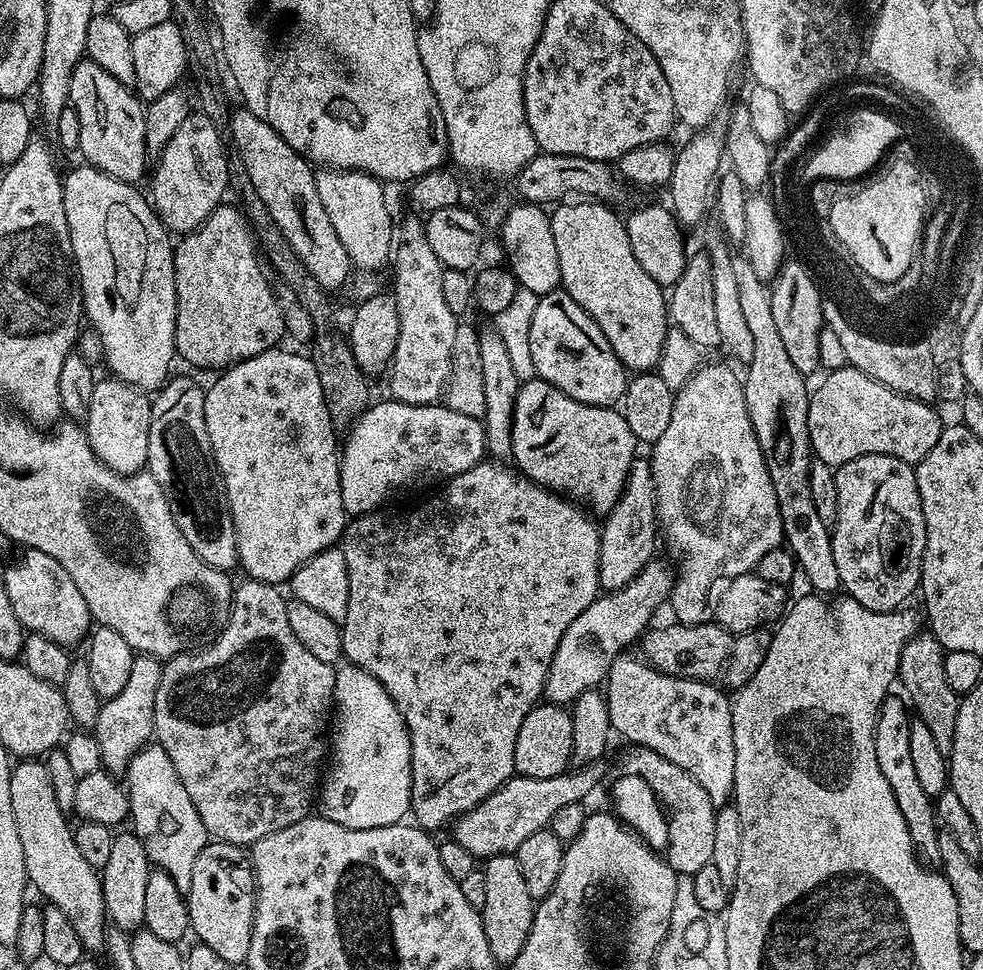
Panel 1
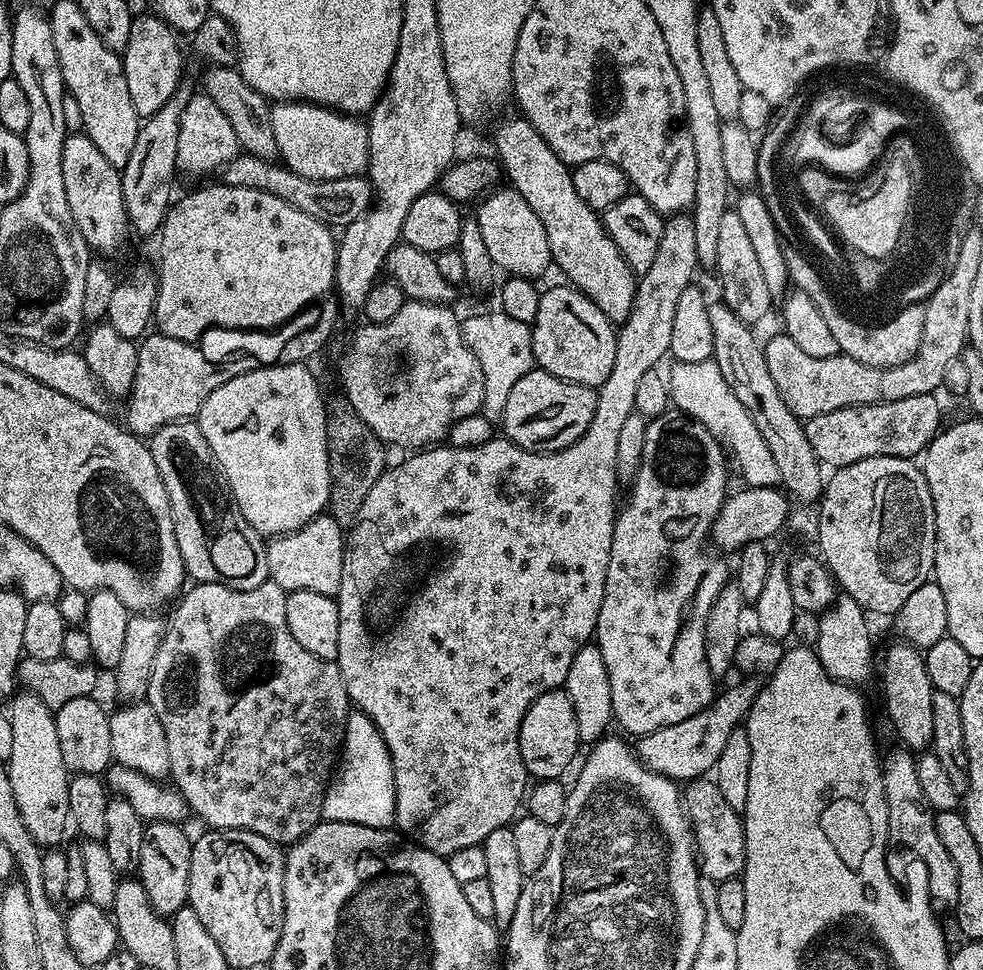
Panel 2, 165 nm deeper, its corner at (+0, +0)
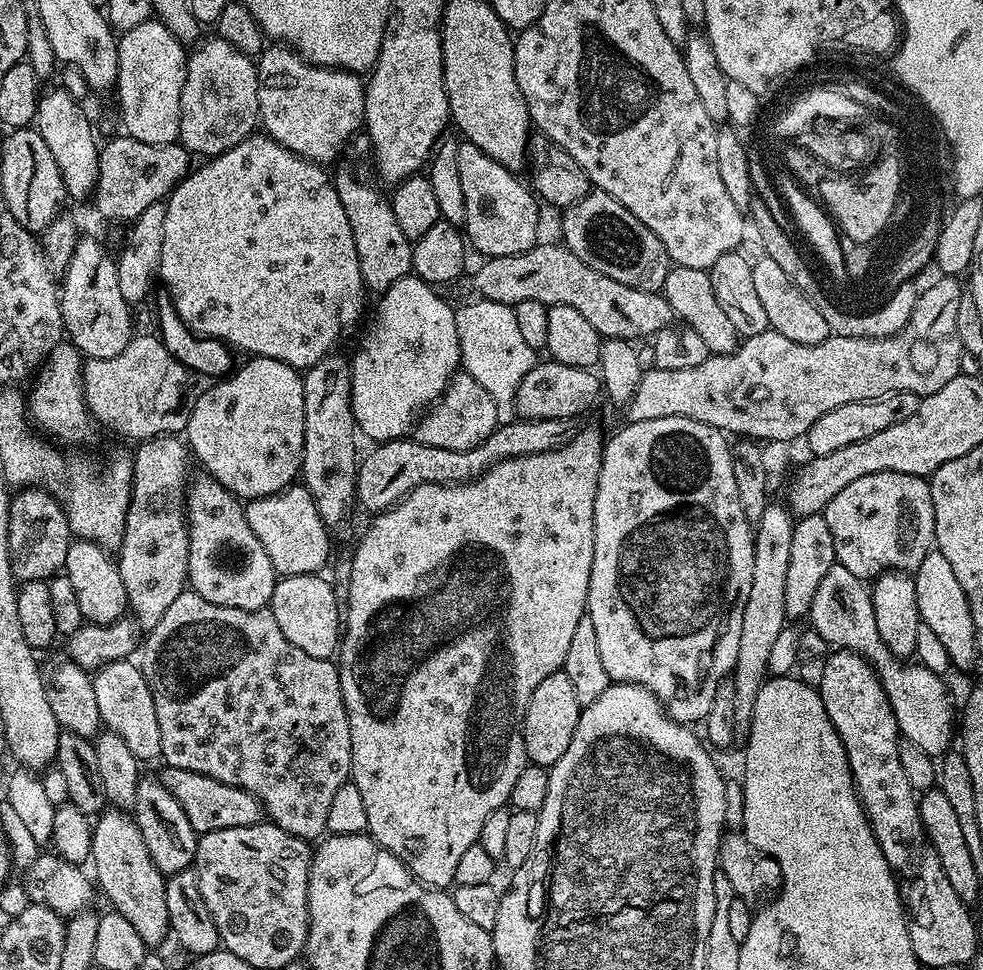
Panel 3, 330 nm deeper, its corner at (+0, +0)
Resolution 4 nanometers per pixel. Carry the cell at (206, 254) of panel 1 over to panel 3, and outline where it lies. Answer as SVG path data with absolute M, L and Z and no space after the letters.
M266 134L248 136L238 142L238 146L226 150L220 156L205 159L201 164L204 165L201 168L193 167L183 182L172 189L165 203L158 276L159 279L164 279L164 284L172 295L171 307L175 308L184 325L201 338L222 340L233 349L241 348L244 352L252 352L248 354L253 357L274 358L297 370L313 368L323 356L329 355L335 349L332 347L339 342L344 328L350 327L363 314L364 296L366 297L358 262L356 234L350 230L350 222L346 218L346 210L342 210L335 183L330 179L329 173L328 176L324 173L327 171L321 165L313 164L311 160L304 160L298 154L286 150L286 146L274 142Z

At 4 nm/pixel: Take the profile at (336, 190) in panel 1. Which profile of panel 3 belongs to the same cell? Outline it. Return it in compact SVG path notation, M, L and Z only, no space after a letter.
M268 46L255 61L258 74L258 117L264 124L263 131L274 142L286 146L294 154L313 164L331 165L339 161L349 140L361 131L364 123L365 81L355 72L346 72L342 68L323 68L320 64L311 64L298 52L287 46Z

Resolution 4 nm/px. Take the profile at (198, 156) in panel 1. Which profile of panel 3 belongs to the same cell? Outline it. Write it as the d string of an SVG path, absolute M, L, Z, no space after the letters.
M219 38L201 39L191 49L186 70L186 82L182 86L182 106L180 107L179 143L189 153L200 158L220 156L226 150L238 146L246 137L253 135L257 127L260 111L258 110L258 74L253 57L242 54L238 49Z

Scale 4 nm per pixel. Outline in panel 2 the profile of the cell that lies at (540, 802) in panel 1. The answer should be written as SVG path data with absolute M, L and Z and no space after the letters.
M759 676L743 677L741 681L741 684L730 685L725 692L723 689L706 707L698 710L698 714L690 714L690 718L682 718L682 722L674 722L674 726L662 726L662 730L639 737L634 751L644 761L644 767L677 782L707 777L715 769L730 734L745 723L764 685Z

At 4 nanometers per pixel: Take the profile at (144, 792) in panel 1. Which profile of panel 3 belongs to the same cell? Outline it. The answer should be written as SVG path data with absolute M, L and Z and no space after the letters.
M131 659L115 660L95 669L92 676L94 699L98 701L98 714L100 715L101 725L107 731L126 738L126 746L130 746L130 750L135 754L136 759L141 762L147 762L147 760L157 759L160 756L162 729L158 727L158 714L154 714L154 698L150 694L150 686L146 682L141 665L132 663Z

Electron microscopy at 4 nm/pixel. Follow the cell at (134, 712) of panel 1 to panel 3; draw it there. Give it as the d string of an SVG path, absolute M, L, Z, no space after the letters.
M164 435L141 440L135 445L132 457L132 497L126 518L124 541L118 549L122 582L126 586L128 608L141 629L151 630L166 614L170 602L186 590L188 584L188 522L184 511L186 476L184 467L190 461L190 449L179 435Z

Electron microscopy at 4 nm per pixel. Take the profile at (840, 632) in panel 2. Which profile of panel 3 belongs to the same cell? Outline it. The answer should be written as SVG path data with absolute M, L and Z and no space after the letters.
M836 650L824 660L822 682L818 685L818 691L822 698L822 706L826 706L826 714L834 730L842 738L842 746L850 762L852 780L856 784L856 793L886 862L894 870L900 870L908 863L911 865L918 852L916 843L922 840L920 810L917 797L913 793L909 780L906 779L906 774L902 771L902 762L898 762L898 746L902 739L900 727L894 718L890 698L886 698L886 690L878 674L861 653Z

